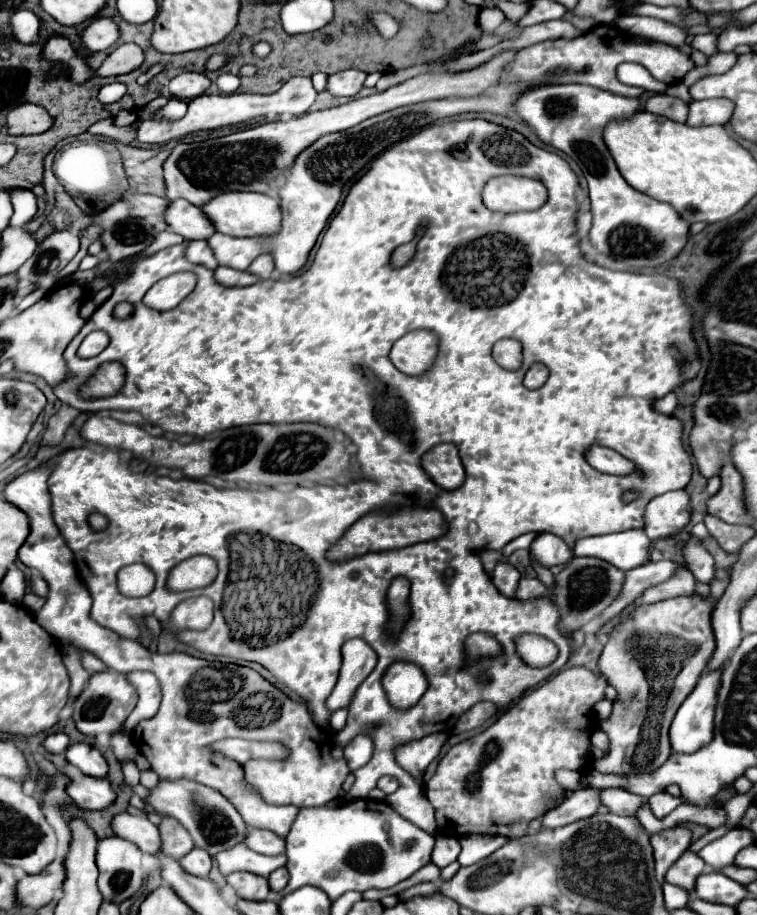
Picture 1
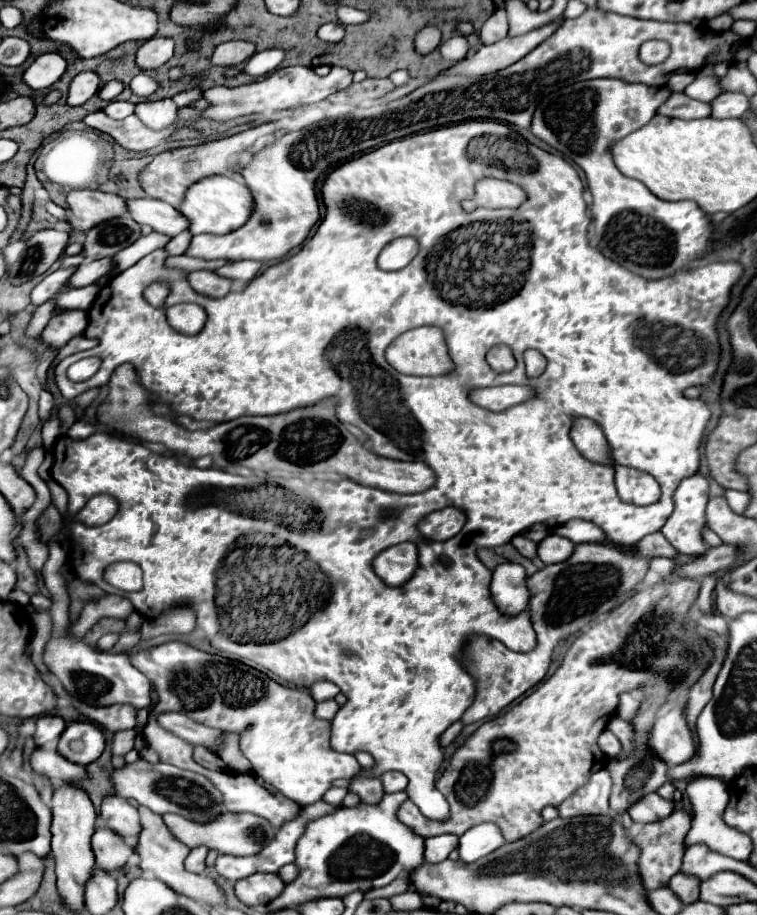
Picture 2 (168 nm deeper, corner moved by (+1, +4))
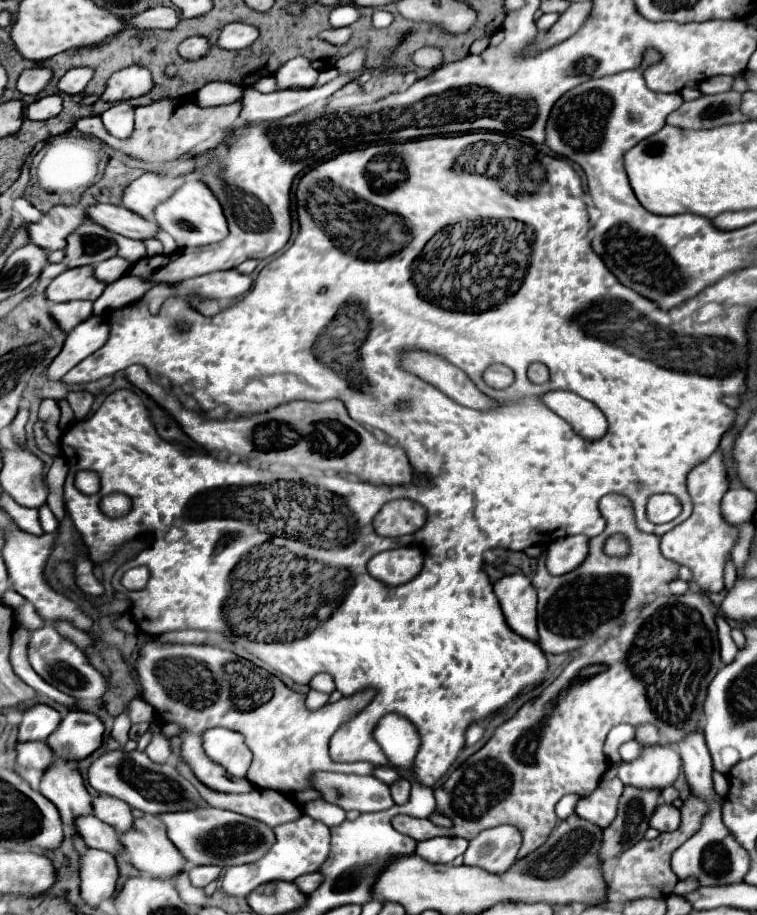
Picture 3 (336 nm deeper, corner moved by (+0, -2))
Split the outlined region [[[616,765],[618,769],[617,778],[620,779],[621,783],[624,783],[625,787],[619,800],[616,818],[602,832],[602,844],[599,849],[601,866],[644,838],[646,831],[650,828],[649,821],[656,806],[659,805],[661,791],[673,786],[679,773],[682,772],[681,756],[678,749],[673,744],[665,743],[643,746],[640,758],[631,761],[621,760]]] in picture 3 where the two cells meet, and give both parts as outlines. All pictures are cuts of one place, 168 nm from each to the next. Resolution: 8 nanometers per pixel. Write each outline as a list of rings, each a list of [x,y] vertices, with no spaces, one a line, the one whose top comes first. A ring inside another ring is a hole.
[[[673,744],[643,746],[642,756],[636,760],[616,763],[617,778],[625,786],[637,789],[660,790],[673,786],[682,772],[681,756]]]
[[[624,787],[616,818],[602,832],[602,844],[599,849],[601,866],[644,838],[646,831],[650,828],[649,821],[656,806],[659,805],[660,798],[660,790]]]

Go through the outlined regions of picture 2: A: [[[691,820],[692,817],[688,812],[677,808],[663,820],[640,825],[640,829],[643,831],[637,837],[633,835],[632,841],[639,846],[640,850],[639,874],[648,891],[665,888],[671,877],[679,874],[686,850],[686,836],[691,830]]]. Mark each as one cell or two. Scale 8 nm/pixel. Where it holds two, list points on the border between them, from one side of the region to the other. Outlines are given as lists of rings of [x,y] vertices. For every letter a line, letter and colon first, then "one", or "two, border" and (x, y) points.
A: one

